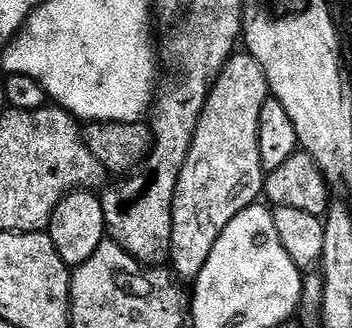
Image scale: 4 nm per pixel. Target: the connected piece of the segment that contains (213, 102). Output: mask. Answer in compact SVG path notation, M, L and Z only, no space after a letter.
M239 51L228 59L207 95L195 138L191 141L191 150L187 153L179 176L179 186L173 203L173 235L169 261L171 265L175 264L173 273L176 278L184 277L188 283L194 282L205 267L221 231L225 231L225 227L229 227L229 223L233 223L233 219L237 219L241 211L256 204L264 196L265 170L259 146L259 120L262 108L269 100L270 91L271 87L261 63L253 59L250 53Z

